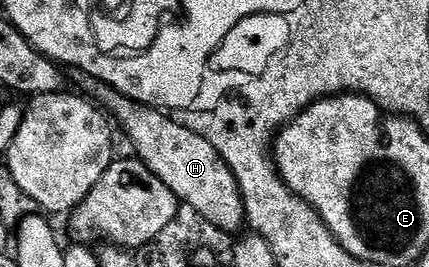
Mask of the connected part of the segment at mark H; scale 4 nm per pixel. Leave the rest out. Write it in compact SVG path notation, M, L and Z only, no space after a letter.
M70 69L68 77L79 85L77 88L89 100L97 103L115 122L122 124L124 132L130 136L130 141L134 144L137 160L143 161L150 170L160 178L160 180L174 192L175 197L184 205L191 205L204 220L210 220L223 234L234 233L246 221L246 206L242 200L242 190L238 188L238 181L234 177L234 172L230 169L230 164L223 159L212 147L212 143L207 137L202 136L197 128L189 129L186 125L181 125L178 121L173 121L173 116L167 115L161 109L152 109L148 105L142 105L139 101L124 96L119 89L113 89L108 83L96 79L79 69Z

